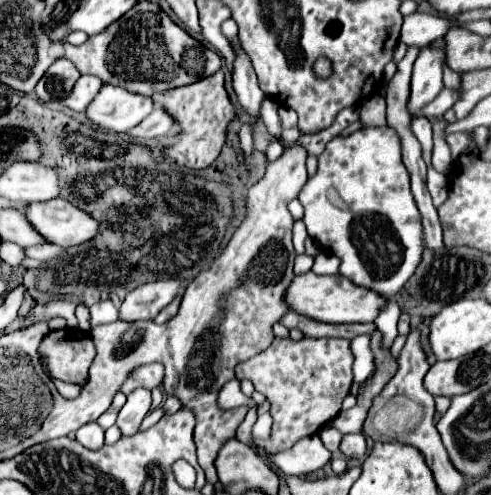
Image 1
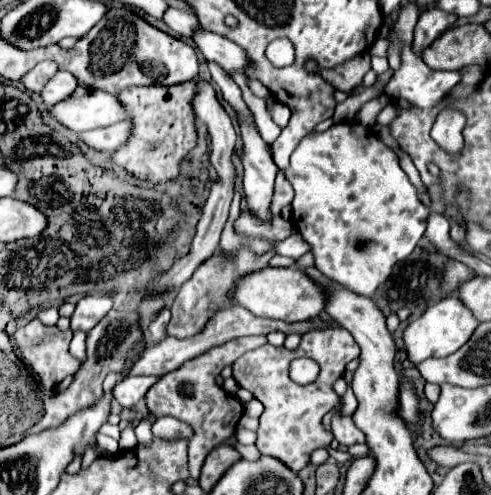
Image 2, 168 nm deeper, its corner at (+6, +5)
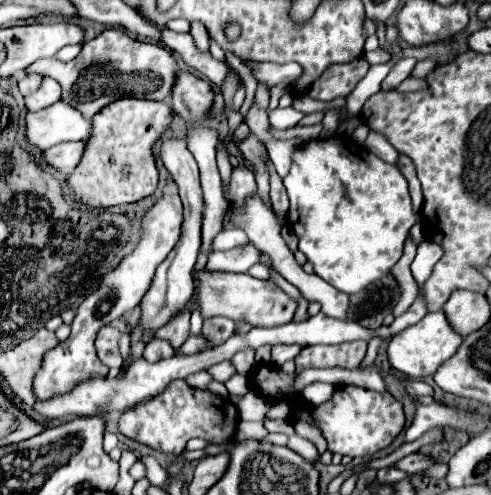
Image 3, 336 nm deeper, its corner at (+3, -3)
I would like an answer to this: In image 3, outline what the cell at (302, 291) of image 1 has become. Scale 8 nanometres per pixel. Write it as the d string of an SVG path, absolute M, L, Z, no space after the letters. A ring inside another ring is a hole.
M208 272L200 274L200 310L204 318L226 316L234 322L246 322L250 326L274 328L294 320L298 302L290 298L272 280L258 280L250 274L230 274L230 272Z

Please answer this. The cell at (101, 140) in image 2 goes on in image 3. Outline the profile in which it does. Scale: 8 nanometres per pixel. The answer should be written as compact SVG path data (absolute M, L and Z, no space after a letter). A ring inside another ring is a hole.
M86 140L84 142L64 142L64 144L58 144L50 150L44 152L42 156L42 162L50 168L58 168L62 172L72 172L78 164L80 164L80 156L84 156L86 152Z

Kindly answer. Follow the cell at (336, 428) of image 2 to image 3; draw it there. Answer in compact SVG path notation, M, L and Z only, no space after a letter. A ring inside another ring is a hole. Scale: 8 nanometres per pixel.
M340 386L332 400L316 406L312 414L328 440L328 450L332 454L348 454L352 458L372 456L374 452L386 448L404 428L402 404L392 394L380 394L358 386Z

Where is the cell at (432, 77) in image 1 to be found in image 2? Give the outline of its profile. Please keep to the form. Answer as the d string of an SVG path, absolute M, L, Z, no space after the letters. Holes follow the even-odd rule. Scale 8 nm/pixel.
M429 6L429 8L421 10L419 20L415 24L415 30L413 30L413 48L415 48L415 52L421 54L423 48L427 48L435 38L439 38L455 22L457 22L455 14L443 12L437 6Z

